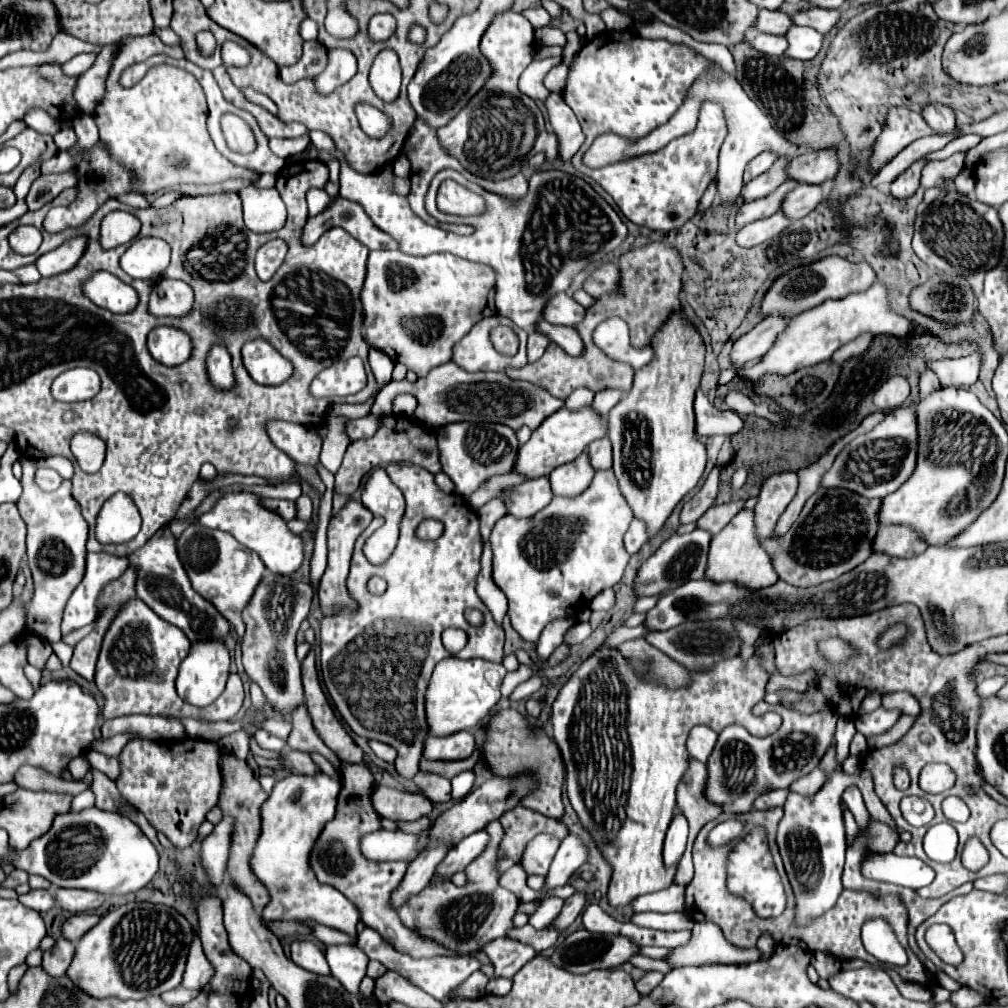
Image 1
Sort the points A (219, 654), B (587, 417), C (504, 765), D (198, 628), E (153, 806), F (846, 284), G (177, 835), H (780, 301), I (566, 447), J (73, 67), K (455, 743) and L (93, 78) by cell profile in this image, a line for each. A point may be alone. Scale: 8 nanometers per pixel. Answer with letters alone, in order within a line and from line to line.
A
B I
C
D
E G
F H
J
K
L

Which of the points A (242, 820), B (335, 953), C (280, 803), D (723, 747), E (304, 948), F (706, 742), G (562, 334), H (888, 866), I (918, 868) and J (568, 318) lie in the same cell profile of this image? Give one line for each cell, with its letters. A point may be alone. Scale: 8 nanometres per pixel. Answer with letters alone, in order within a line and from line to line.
A
B
C
D
E
F
G
H I
J

